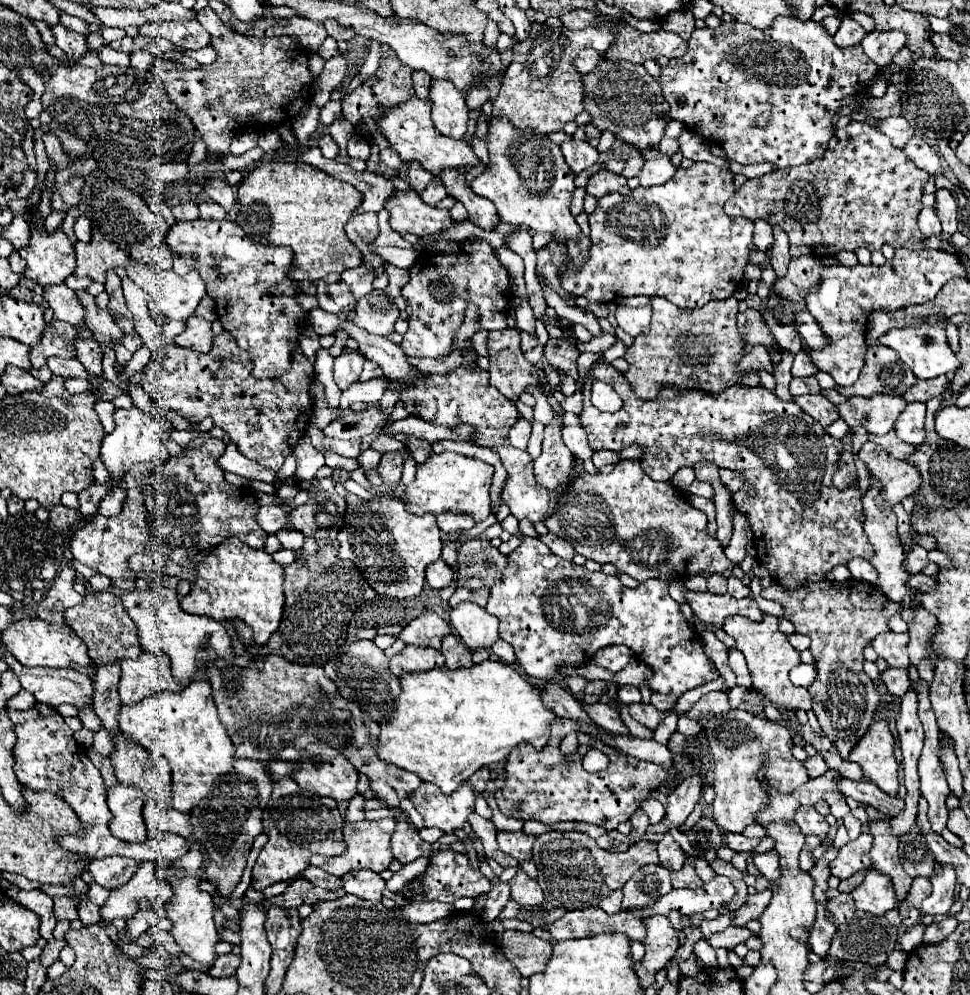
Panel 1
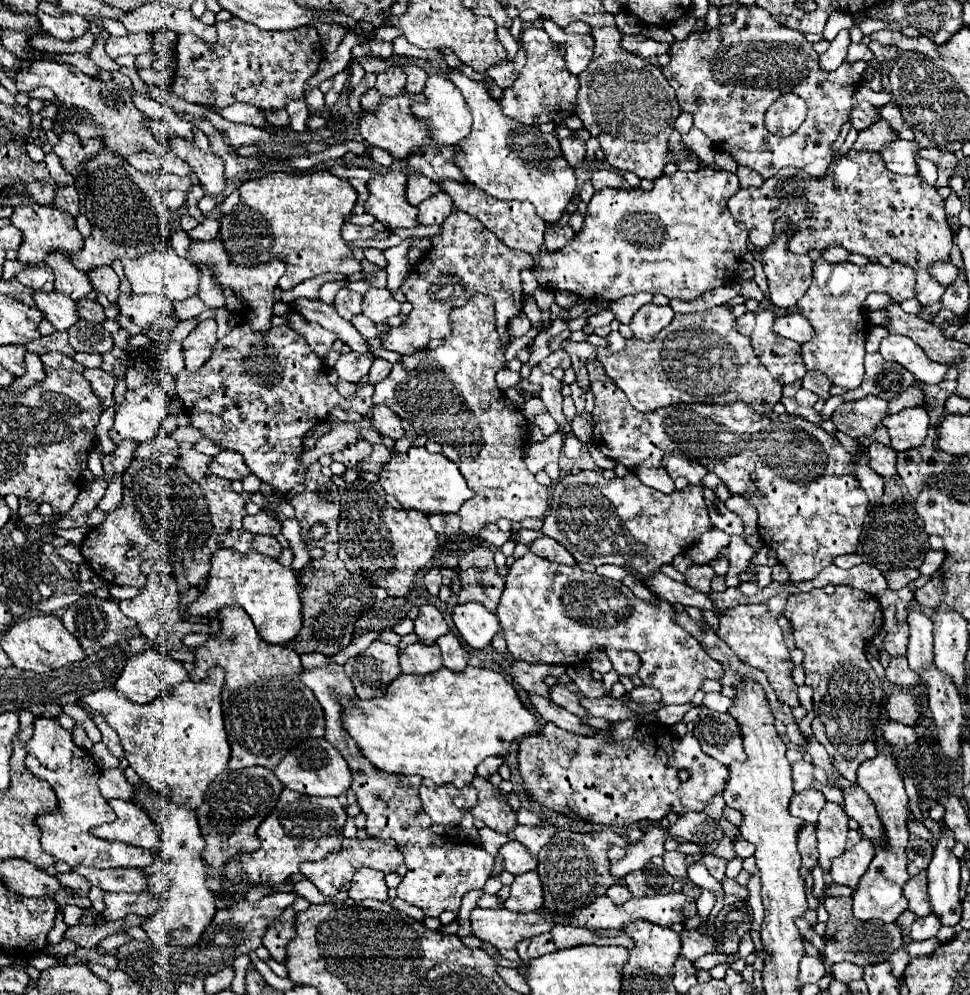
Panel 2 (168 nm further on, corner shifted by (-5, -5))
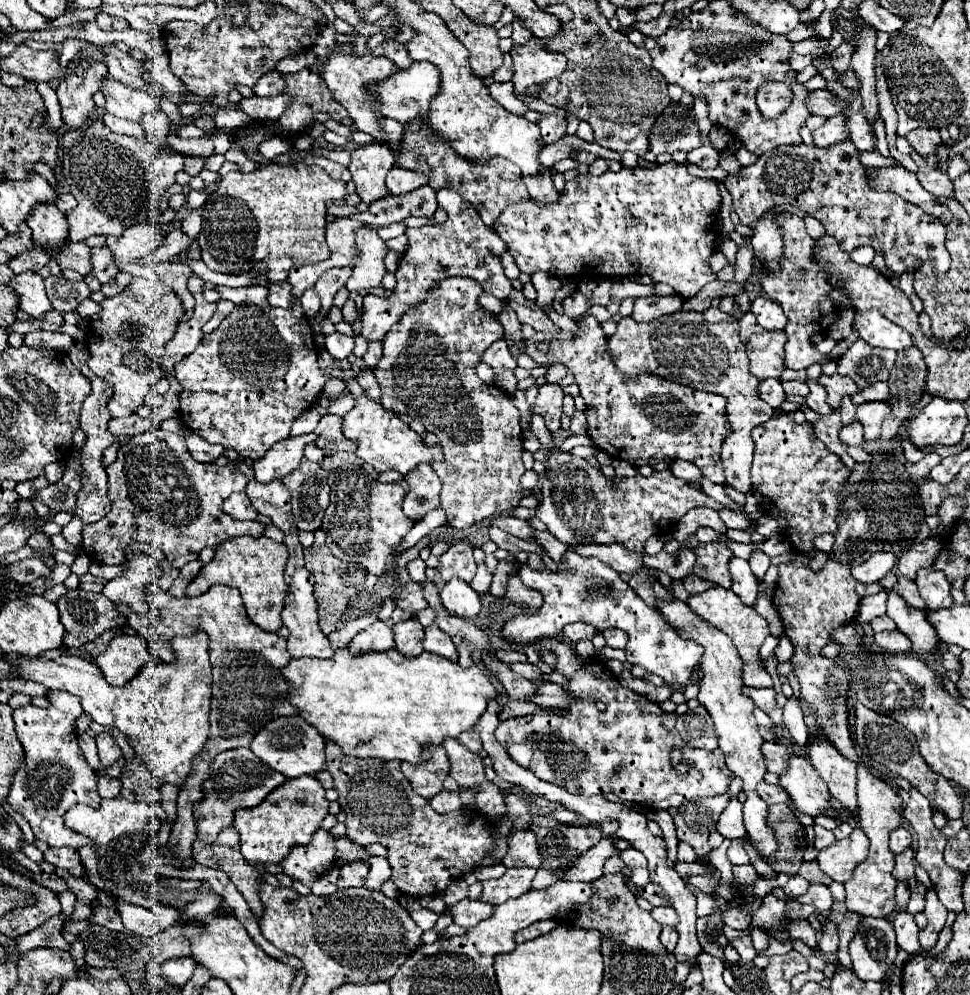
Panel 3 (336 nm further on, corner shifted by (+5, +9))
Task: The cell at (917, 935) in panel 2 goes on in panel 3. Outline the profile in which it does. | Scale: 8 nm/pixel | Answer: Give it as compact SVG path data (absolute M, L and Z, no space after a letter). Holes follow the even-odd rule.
M901 910L895 914L895 920L893 920L893 928L895 928L895 934L897 934L897 944L907 950L909 954L917 954L921 952L921 944L919 944L919 928L915 924L915 916Z

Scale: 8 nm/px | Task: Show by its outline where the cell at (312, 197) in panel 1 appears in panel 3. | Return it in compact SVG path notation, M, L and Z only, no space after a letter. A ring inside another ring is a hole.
M261 164L249 174L229 172L211 192L211 198L201 208L203 228L199 232L199 246L203 262L209 270L215 272L229 272L239 274L247 272L249 260L263 260L267 264L267 278L269 282L287 280L291 266L297 264L313 264L319 260L329 258L329 246L325 244L325 224L327 224L327 202L339 200L347 196L347 184L343 180L331 178L323 168L315 164L291 164L291 166L277 166L277 164Z

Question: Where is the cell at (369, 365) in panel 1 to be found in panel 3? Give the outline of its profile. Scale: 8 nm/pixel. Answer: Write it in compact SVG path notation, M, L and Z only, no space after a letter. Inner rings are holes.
M369 342L369 348L367 348L363 360L367 362L367 366L373 368L381 360L381 344L379 342Z

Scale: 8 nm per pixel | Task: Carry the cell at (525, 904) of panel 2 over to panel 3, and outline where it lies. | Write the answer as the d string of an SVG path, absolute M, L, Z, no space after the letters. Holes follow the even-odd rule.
M509 868L499 880L487 880L483 884L481 900L497 906L509 898L517 898L517 894L523 894L531 888L535 874L535 868Z

